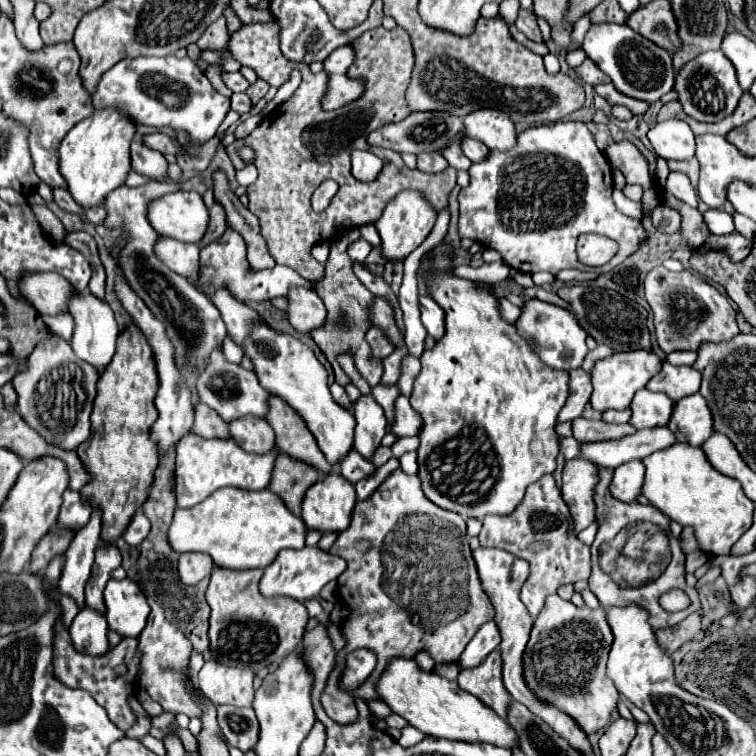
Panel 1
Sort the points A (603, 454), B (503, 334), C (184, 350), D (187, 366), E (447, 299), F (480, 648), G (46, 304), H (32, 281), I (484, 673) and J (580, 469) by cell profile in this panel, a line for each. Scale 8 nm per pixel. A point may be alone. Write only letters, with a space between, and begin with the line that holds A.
A
B E
C D
F
G H
I
J

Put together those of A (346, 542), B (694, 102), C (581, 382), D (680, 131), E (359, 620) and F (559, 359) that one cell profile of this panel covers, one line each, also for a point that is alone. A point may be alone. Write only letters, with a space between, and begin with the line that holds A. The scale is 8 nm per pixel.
A E
B
C
D
F

